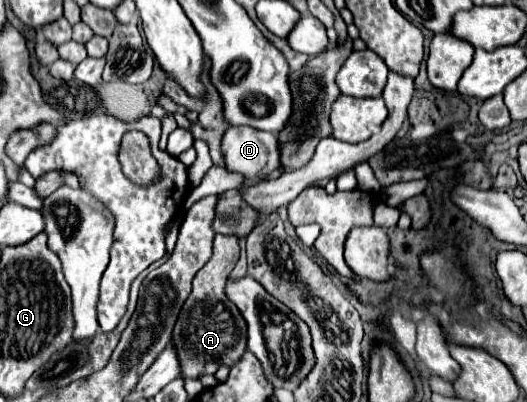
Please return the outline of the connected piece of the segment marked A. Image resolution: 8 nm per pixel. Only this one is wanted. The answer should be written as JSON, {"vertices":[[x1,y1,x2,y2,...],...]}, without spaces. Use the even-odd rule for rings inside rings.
{"vertices":[[216,234,214,254,210,262,196,274,194,288,182,306,180,318,176,320,170,344,176,348,180,358,182,378,200,378,204,374,216,374,220,366,234,366,246,352,246,322,234,302,224,294,228,272,238,260,238,238]]}

